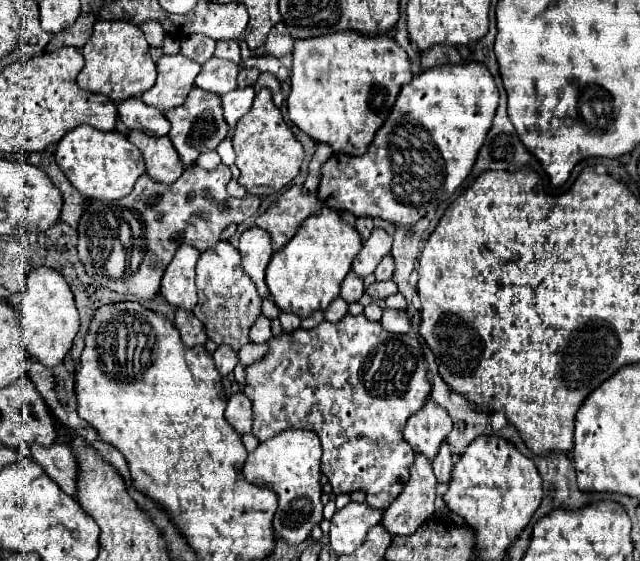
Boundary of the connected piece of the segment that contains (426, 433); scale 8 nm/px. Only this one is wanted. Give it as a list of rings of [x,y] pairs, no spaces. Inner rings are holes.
[[[433,399],[425,403],[403,429],[403,439],[411,445],[415,453],[423,453],[429,461],[437,455],[439,445],[445,441],[449,431],[453,429],[453,421],[443,407],[439,407]]]

